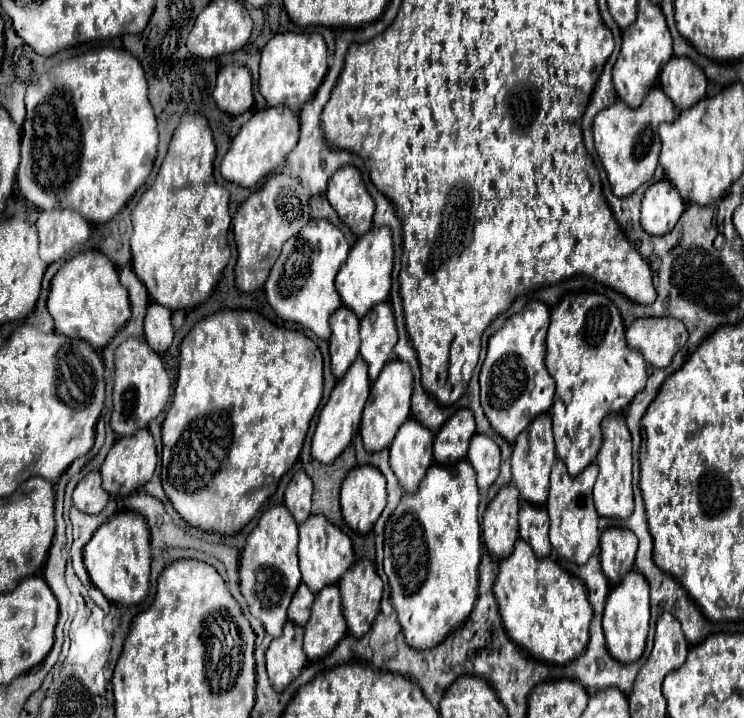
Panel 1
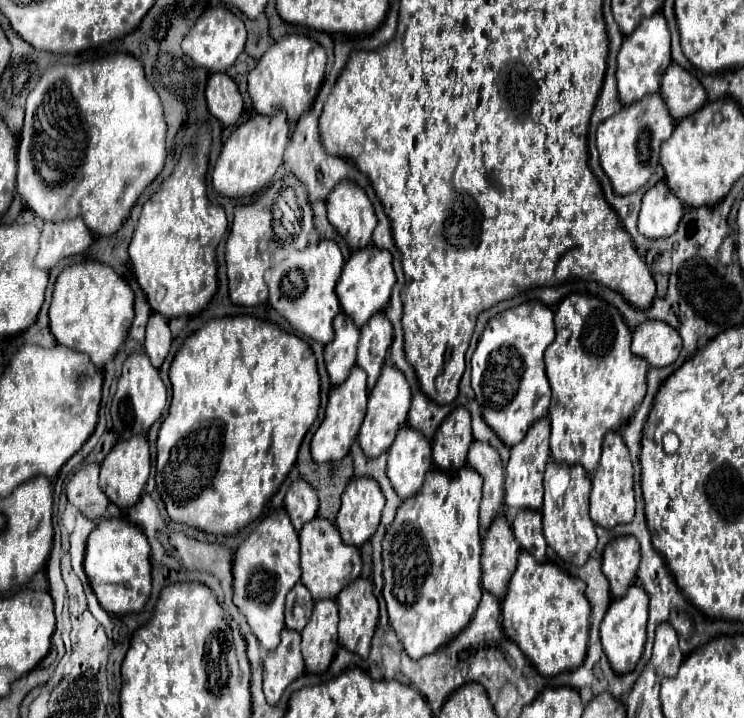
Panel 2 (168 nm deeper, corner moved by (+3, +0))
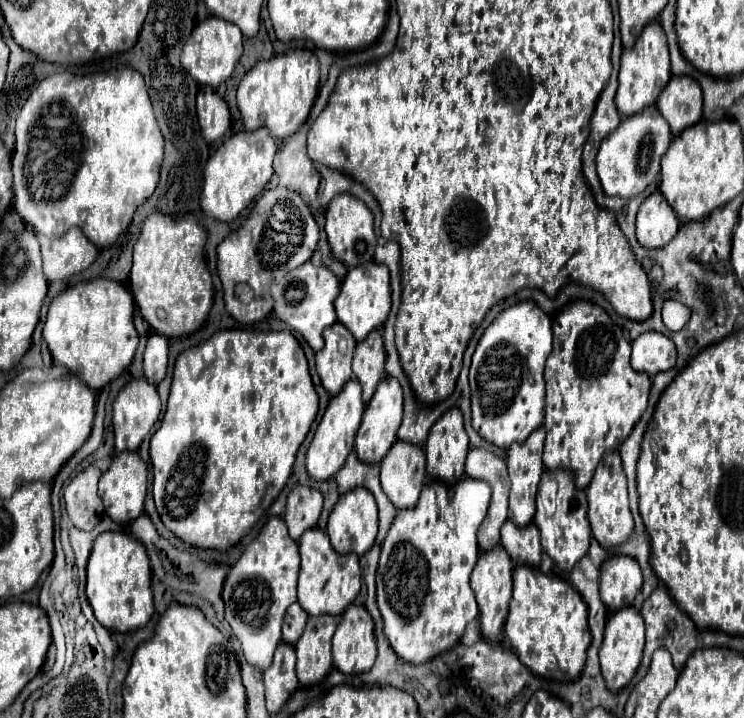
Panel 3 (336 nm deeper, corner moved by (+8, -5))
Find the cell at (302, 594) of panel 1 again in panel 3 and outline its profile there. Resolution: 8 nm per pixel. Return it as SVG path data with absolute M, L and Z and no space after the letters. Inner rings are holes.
M293 603L283 619L283 641L289 645L295 645L295 641L301 637L305 623L307 623L307 613L305 609L301 609L299 603Z

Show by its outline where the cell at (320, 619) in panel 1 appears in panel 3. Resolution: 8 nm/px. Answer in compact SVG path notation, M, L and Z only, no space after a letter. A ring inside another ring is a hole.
M333 615L309 617L303 635L295 645L297 653L297 679L303 687L315 685L331 671L331 639L337 621Z

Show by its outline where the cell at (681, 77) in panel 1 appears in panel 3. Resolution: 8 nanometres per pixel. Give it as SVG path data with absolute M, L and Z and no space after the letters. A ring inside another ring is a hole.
M671 77L655 105L665 121L669 121L673 135L679 135L701 119L701 87L691 77Z

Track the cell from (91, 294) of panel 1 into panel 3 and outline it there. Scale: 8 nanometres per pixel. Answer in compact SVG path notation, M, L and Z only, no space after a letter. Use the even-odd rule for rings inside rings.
M105 277L71 285L53 297L43 327L43 339L55 363L65 365L85 379L93 391L99 391L133 361L137 351L139 337L133 327L133 297L117 281Z

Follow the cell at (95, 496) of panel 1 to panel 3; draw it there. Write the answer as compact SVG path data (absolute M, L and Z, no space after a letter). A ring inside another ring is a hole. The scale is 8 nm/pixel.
M91 465L65 487L65 509L69 521L81 531L91 531L103 519L103 501L97 495L99 477L101 469Z

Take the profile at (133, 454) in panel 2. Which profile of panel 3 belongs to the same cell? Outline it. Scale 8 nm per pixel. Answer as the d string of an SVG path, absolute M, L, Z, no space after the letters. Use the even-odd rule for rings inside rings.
M137 451L117 453L99 481L99 497L103 499L105 513L117 523L131 523L143 513L145 493L147 493L147 467L141 461L139 453Z

